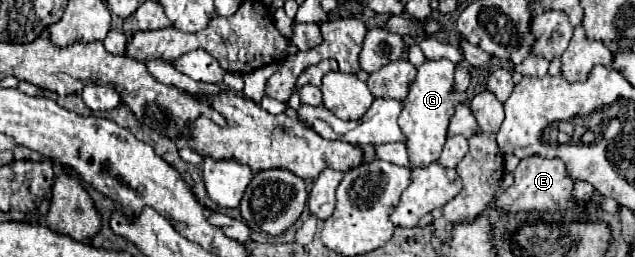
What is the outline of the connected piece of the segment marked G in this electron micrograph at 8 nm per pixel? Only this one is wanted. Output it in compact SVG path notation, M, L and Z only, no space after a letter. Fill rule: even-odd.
M445 58L425 60L423 66L417 68L415 82L411 84L409 96L403 102L403 112L399 116L399 126L407 136L405 144L409 150L411 168L429 166L431 162L439 160L439 154L447 140L445 132L447 132L449 118L453 116L453 108L459 102L467 102L465 94L453 92L453 74L455 74L455 64Z

